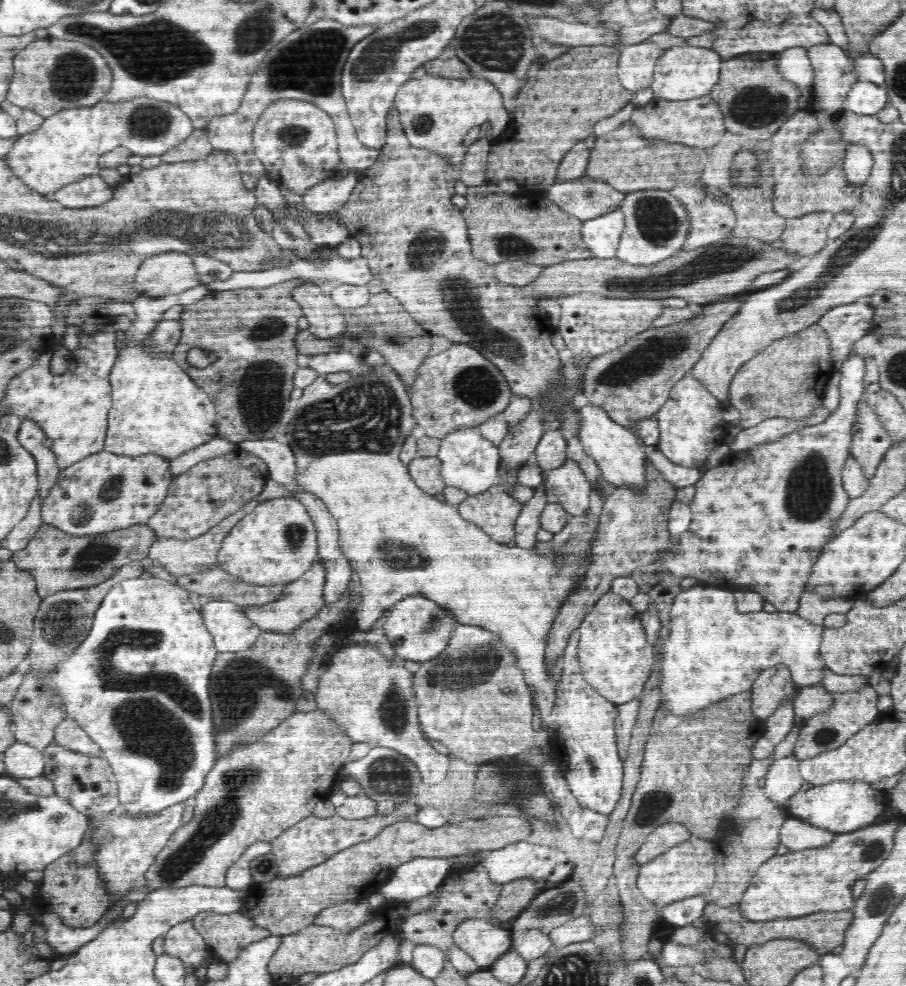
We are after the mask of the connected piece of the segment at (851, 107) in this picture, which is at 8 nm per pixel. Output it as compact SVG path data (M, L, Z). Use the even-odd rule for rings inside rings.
M859 79L851 86L845 100L846 110L860 115L875 115L889 104L886 87Z

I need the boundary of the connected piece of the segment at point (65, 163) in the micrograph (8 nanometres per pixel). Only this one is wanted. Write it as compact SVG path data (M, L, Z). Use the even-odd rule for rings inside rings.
M147 96L118 102L102 100L91 107L64 109L46 117L34 132L18 135L14 146L5 156L5 162L26 186L41 195L51 197L53 192L63 186L78 182L87 176L98 175L100 155L118 147L128 148L132 155L141 157L164 155L172 147L184 142L194 129L190 117L182 112L180 107L170 103Z

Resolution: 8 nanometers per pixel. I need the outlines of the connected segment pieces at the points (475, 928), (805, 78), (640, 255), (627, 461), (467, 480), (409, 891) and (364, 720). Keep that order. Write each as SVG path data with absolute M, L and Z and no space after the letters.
M476 918L464 920L456 927L453 942L464 949L480 969L490 968L495 960L512 950L513 946L508 930Z
M794 47L783 50L778 56L778 73L800 89L798 108L806 108L810 101L810 86L814 82L815 74L812 61L808 57L808 49Z
M644 189L625 193L619 209L623 212L625 227L615 257L621 262L632 265L658 264L682 250L689 235L689 216L670 191Z
M587 404L578 408L579 429L577 436L582 441L584 450L598 465L601 476L615 487L632 487L638 495L645 487L645 462L649 450L643 445L633 430L614 422L600 406Z
M460 427L449 432L443 439L437 457L441 460L441 479L445 486L453 486L470 496L486 492L503 479L500 473L499 447L482 437L478 427Z
M416 857L408 862L398 865L392 870L390 876L380 885L377 892L382 893L386 900L408 901L428 896L443 884L450 874L451 857Z
M344 643L330 657L331 665L321 674L315 693L316 708L322 709L342 726L353 743L365 743L369 749L392 748L412 761L426 784L438 784L448 776L451 756L439 754L422 734L417 715L413 676L397 656L387 659L378 647L368 643Z

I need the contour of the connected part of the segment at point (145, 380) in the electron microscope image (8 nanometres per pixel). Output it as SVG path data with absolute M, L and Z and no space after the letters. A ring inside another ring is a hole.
M202 283L180 294L158 298L139 296L134 300L134 322L128 325L126 342L120 347L109 374L112 407L107 418L106 451L131 457L154 453L172 460L217 437L217 412L208 393L198 387L172 356L154 357L141 346L162 321L164 312L172 306L194 304L208 292Z

